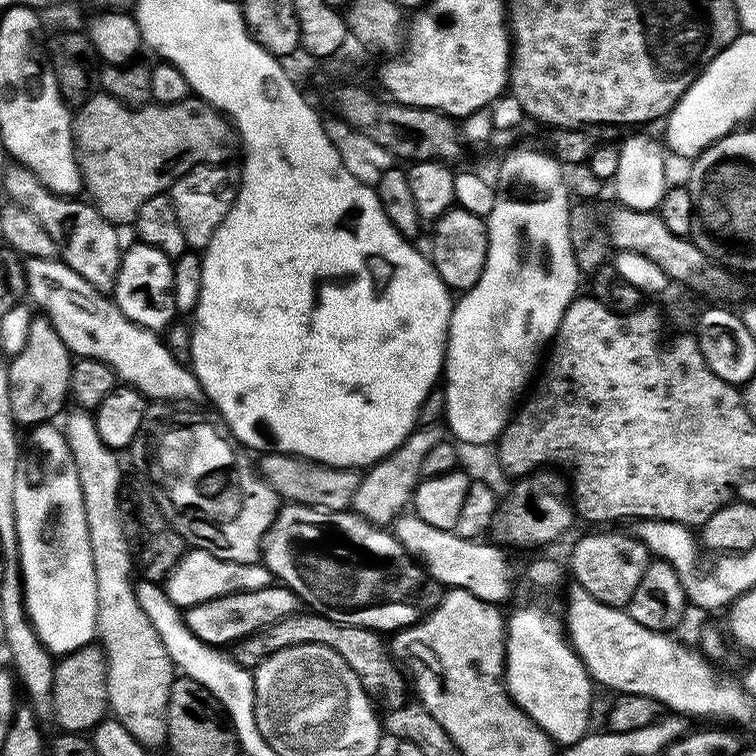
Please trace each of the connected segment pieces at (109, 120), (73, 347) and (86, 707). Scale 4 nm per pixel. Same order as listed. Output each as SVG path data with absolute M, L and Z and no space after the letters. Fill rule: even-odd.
M89 95L74 116L76 159L80 162L80 175L86 192L88 188L87 199L114 225L131 225L142 202L165 195L172 183L194 166L223 165L231 161L228 159L232 156L232 144L234 148L234 129L228 117L199 98L189 98L177 104L151 102L141 108L129 108L113 96L96 95Z
M28 258L23 261L23 268L27 299L48 317L73 357L97 360L110 366L121 385L137 388L148 402L201 399L200 380L191 367L177 362L157 333L130 322L130 318L118 310L111 295L90 286L82 274L70 270L59 258Z
M93 642L59 657L55 665L50 716L56 719L56 724L60 727L58 729L65 733L87 733L109 711L108 661L104 649L99 643Z

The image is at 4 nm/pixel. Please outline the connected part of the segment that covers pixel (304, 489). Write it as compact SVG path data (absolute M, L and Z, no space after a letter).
M268 450L263 453L258 464L258 475L265 484L276 491L281 501L289 504L301 504L311 508L322 508L326 512L342 512L351 509L352 499L358 490L362 476L355 468L332 468L329 464L319 464L313 460L303 460L301 456L288 456L285 452Z

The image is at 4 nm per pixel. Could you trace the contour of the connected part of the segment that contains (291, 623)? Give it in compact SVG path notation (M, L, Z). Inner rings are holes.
M301 610L286 618L280 618L278 622L250 634L246 639L236 641L234 651L237 662L244 670L252 670L276 651L302 646L303 643L318 643L320 646L333 648L346 660L346 665L354 670L371 697L382 696L386 700L392 700L390 702L401 699L399 696L404 692L404 684L406 688L406 676L392 659L389 645L381 633L370 628L352 628L349 624L336 624L330 618L311 610Z

